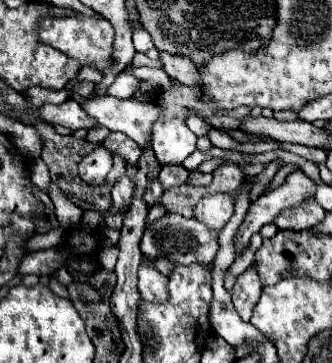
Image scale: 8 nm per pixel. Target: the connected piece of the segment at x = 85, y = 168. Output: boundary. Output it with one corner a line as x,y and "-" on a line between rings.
100,146
82,158
82,162
78,164
78,174
86,184
102,186
110,168
112,168
112,154

